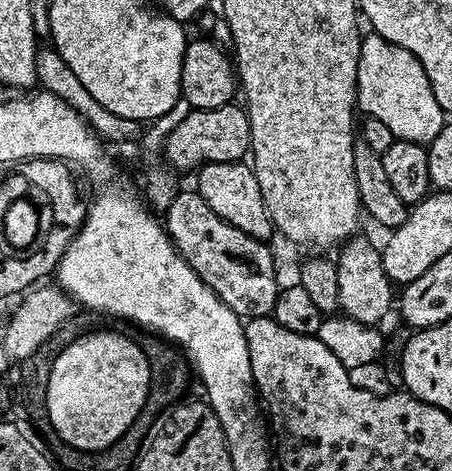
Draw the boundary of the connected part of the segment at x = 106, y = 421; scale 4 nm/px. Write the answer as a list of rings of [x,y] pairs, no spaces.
[[[89,332],[71,341],[54,358],[53,369],[48,369],[47,375],[49,385],[45,391],[45,411],[49,413],[51,426],[63,443],[84,452],[98,452],[119,439],[141,412],[149,393],[149,363],[140,343],[117,332]]]

